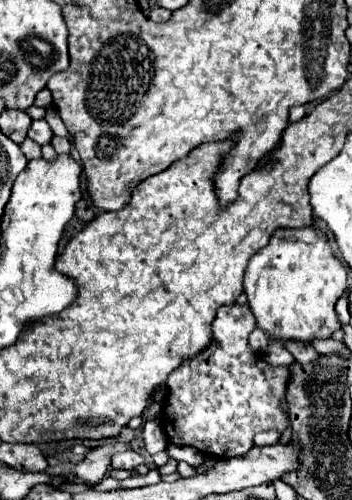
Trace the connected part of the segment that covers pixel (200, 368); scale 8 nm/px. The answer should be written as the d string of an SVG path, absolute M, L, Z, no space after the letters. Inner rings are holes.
M220 306L212 326L214 342L206 352L174 370L174 376L168 376L170 396L162 408L162 424L172 444L192 446L206 456L228 458L246 454L256 432L276 430L281 435L286 430L289 416L282 410L282 402L286 400L290 368L272 368L250 350L248 334L254 328L256 320L248 306Z

